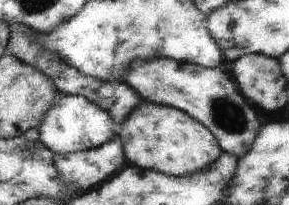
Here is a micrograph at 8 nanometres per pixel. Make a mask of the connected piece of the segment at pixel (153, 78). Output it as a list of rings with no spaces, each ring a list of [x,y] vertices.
[[[169,58],[137,60],[125,73],[124,82],[144,101],[177,108],[200,121],[216,137],[222,151],[237,159],[251,149],[260,130],[253,105],[220,68],[204,68]]]

